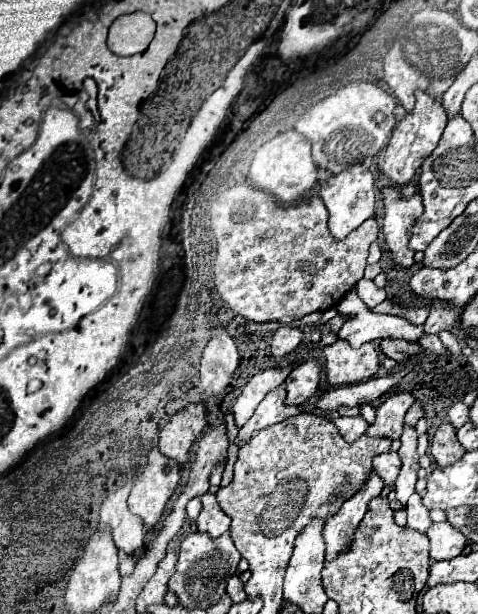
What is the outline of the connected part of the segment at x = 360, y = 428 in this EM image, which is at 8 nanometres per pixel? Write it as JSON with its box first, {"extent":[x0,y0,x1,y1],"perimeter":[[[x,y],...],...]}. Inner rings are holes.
{"extent":[333,415,369,443],"perimeter":[[[361,415],[359,417],[335,417],[333,423],[341,431],[343,439],[349,443],[353,443],[353,441],[357,441],[357,437],[365,435],[367,427],[369,427],[369,423]]]}

